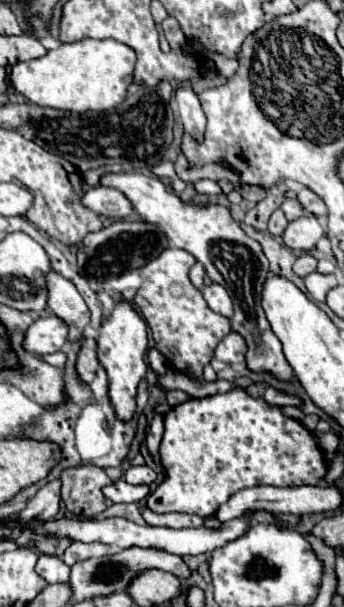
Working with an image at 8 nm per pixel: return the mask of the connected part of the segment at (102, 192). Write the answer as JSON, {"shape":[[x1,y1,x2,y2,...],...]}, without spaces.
{"shape":[[91,187,83,191,81,203,95,211,97,215,113,217,113,219,123,219,133,213,131,201,117,189,113,187]]}

